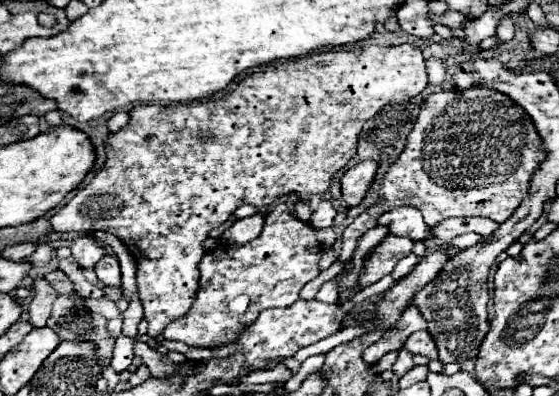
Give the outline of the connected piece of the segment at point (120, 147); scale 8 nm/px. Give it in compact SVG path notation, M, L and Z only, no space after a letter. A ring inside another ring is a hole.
M401 44L401 46L361 46L361 48L353 48L347 52L319 52L311 56L311 62L301 64L301 62L285 62L279 64L275 68L267 68L261 72L253 72L249 76L245 76L237 88L229 94L225 94L219 100L209 100L209 102L193 102L193 104L177 104L177 106L135 106L129 112L129 122L125 128L121 128L119 132L111 134L105 140L107 146L107 162L105 166L93 176L93 180L77 192L77 196L65 204L51 220L51 230L53 232L111 232L115 234L127 248L129 252L135 256L137 260L137 288L139 288L139 298L143 302L145 308L145 320L149 322L149 336L157 338L163 328L181 318L193 304L195 296L197 296L197 288L199 288L199 262L205 254L203 250L203 242L209 236L211 230L219 228L223 222L229 220L229 216L241 206L241 204L253 204L259 208L259 212L265 212L267 206L271 206L279 196L287 196L291 192L297 192L301 196L313 196L313 194L321 194L327 192L331 186L331 176L345 168L349 164L349 160L357 154L357 138L361 134L363 124L373 118L387 102L401 102L401 100L411 100L415 96L419 96L427 86L427 68L425 68L425 60L423 54L417 46L411 44ZM201 134L213 134L211 140L203 140Z

